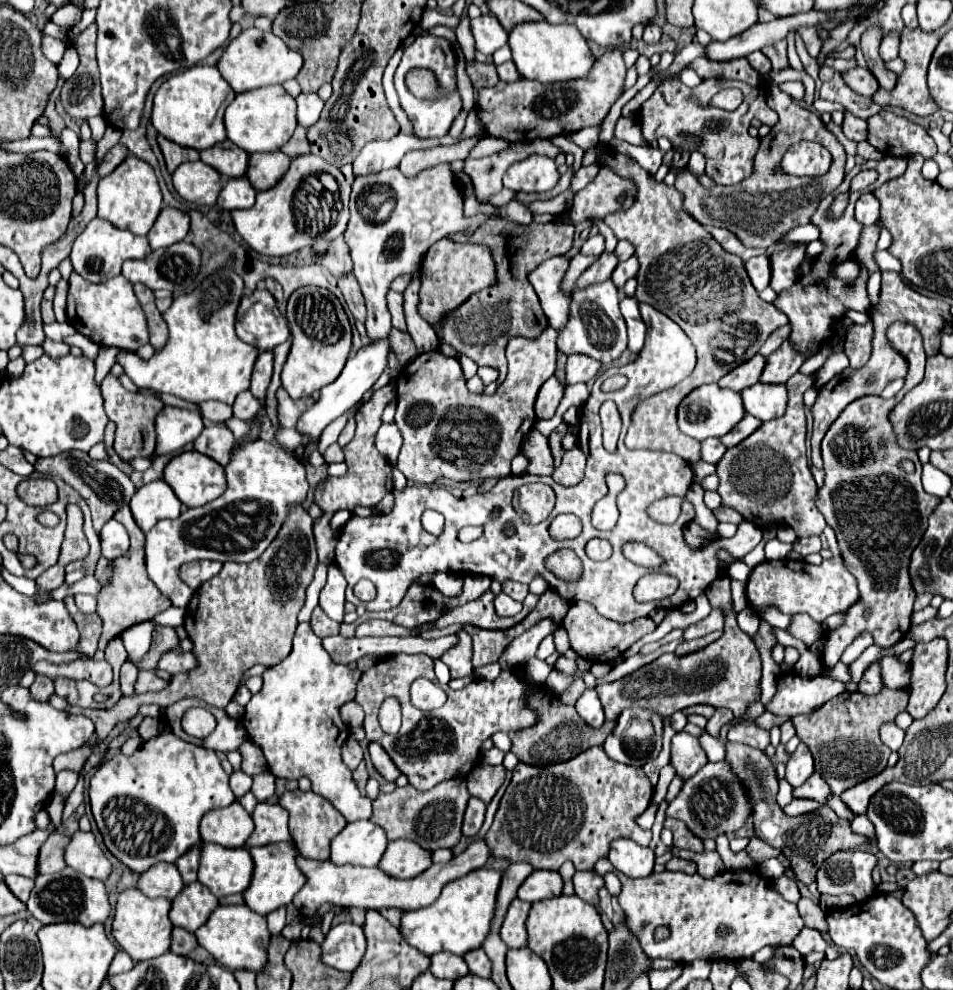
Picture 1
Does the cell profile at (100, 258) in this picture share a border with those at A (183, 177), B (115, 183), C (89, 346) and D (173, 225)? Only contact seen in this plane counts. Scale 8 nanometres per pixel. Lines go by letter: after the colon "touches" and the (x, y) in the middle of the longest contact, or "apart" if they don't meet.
A: apart
B: touches (120, 227)
C: apart
D: touches (148, 243)

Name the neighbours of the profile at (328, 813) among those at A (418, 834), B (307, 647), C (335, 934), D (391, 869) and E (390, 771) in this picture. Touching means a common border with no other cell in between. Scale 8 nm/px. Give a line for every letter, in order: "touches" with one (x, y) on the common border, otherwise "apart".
A: apart
B: touches (330, 804)
C: apart
D: apart
E: apart

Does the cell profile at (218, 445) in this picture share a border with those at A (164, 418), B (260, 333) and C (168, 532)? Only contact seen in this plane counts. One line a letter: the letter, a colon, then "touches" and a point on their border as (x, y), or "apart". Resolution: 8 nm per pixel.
A: touches (199, 434)
B: apart
C: touches (229, 458)

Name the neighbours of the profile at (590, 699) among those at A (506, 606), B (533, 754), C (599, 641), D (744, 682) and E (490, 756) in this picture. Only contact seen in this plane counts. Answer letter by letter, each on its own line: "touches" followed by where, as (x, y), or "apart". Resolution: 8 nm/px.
A: apart
B: touches (586, 721)
C: apart
D: touches (600, 703)
E: apart

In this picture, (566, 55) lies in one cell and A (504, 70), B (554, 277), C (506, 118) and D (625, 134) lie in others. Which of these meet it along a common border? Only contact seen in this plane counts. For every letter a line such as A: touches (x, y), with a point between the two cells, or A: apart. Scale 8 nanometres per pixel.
A: touches (516, 68)
B: apart
C: touches (562, 81)
D: apart

